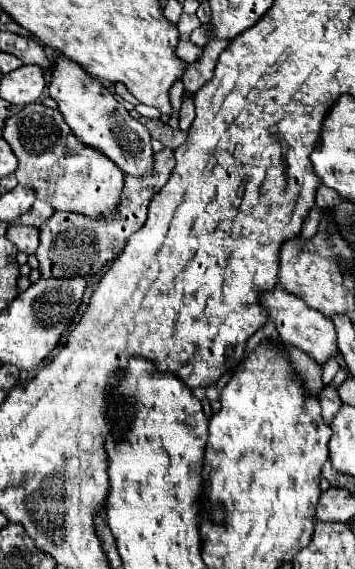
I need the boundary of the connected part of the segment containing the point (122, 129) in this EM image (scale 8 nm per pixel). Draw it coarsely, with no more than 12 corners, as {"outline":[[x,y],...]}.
{"outline":[[56,57],[50,97],[78,141],[150,177],[148,129],[100,81]]}

